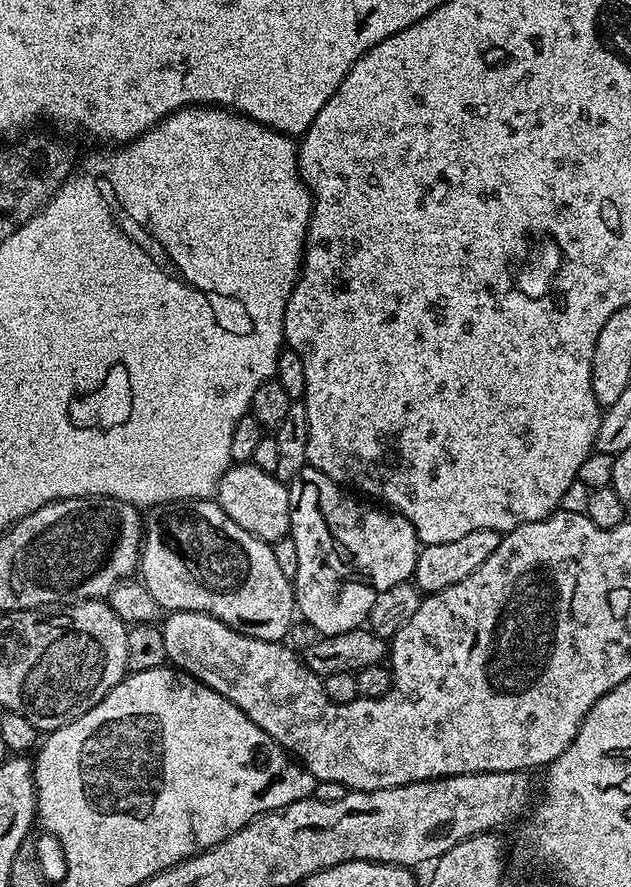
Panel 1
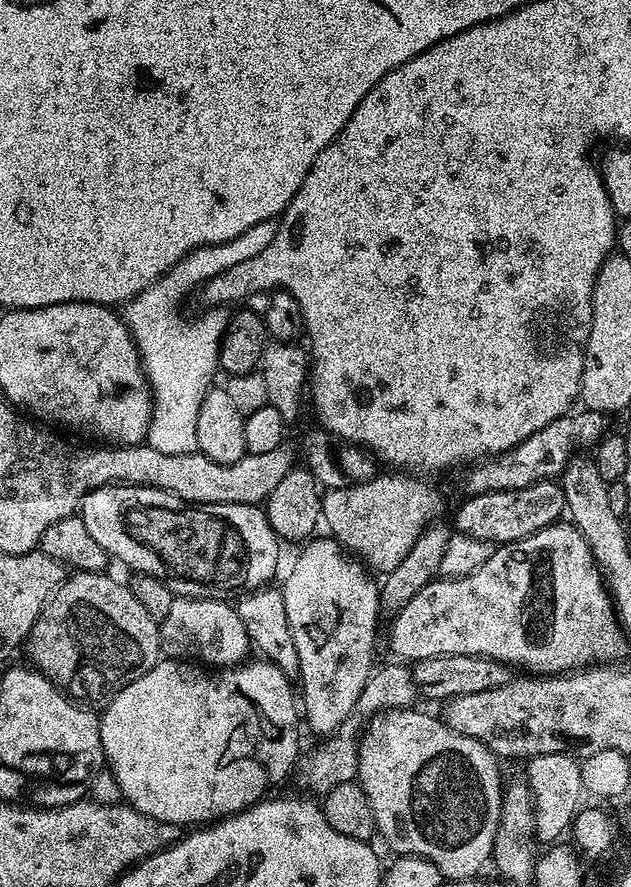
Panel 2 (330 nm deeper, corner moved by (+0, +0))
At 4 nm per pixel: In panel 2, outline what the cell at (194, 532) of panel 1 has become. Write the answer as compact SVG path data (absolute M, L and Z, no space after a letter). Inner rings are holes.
M118 483L107 484L87 492L84 500L80 503L78 515L86 522L86 530L90 530L94 542L98 542L98 546L102 546L102 550L106 550L113 561L121 560L126 567L132 568L128 570L133 573L141 572L142 574L150 574L154 578L158 578L172 591L173 597L176 598L224 600L225 598L235 597L237 594L252 592L256 588L271 585L275 581L272 579L276 576L276 567L280 564L281 541L278 539L275 530L270 526L267 511L263 507L254 504L187 504L182 498L157 488L144 488L140 484Z

